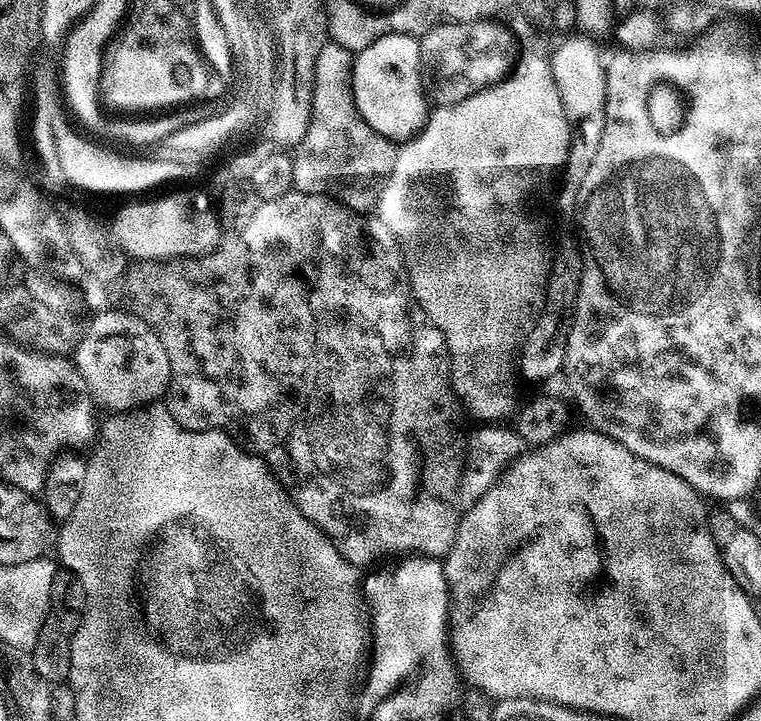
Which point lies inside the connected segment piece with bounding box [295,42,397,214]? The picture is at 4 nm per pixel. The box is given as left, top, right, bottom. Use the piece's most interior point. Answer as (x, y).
(345, 160)

